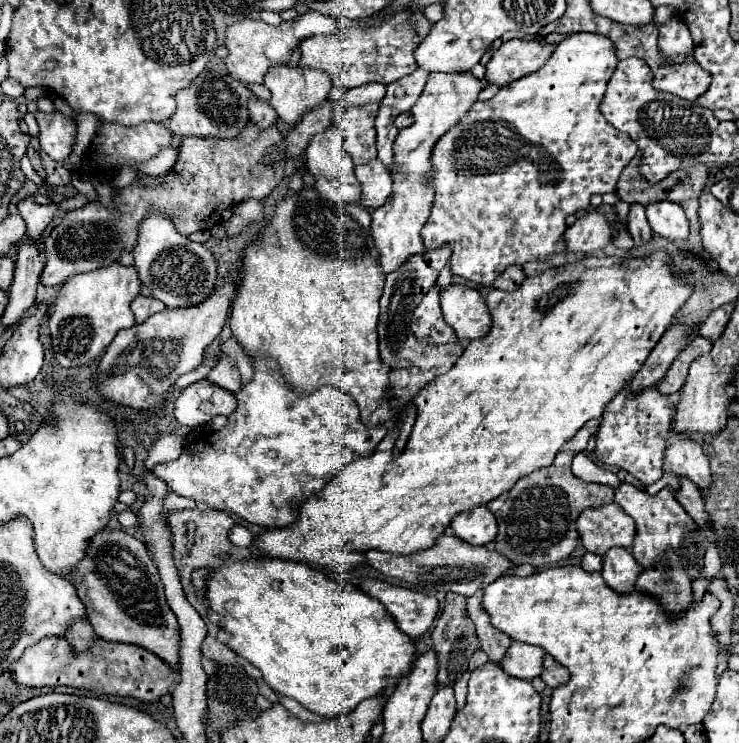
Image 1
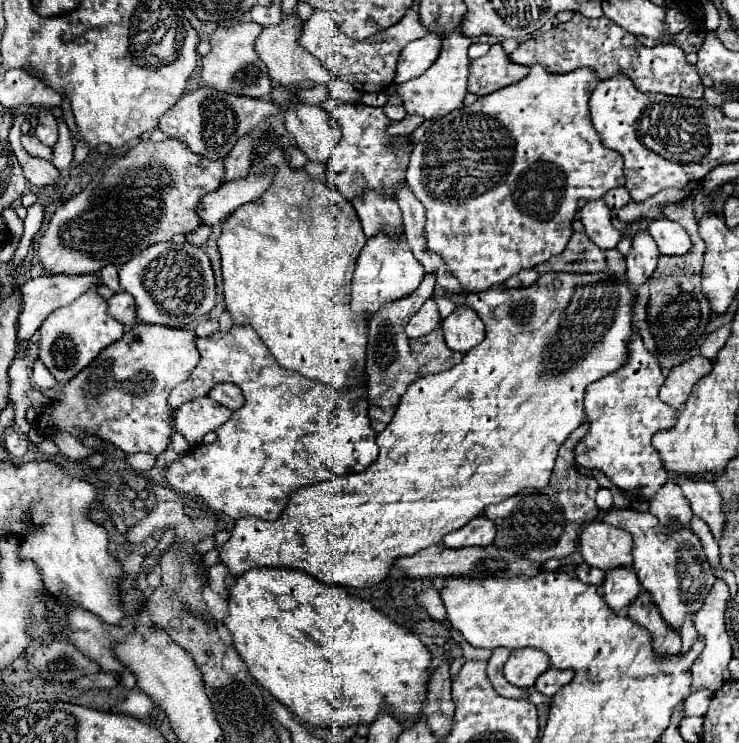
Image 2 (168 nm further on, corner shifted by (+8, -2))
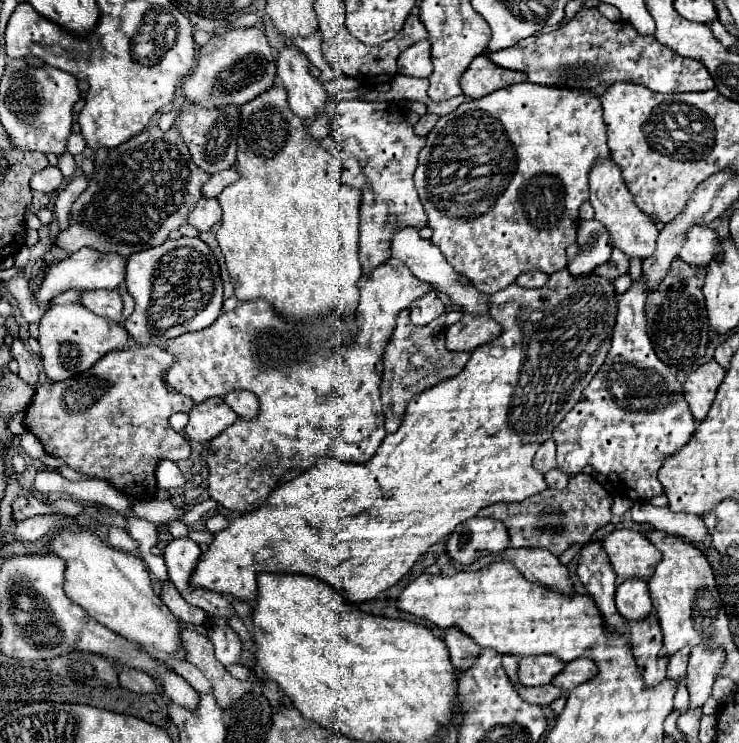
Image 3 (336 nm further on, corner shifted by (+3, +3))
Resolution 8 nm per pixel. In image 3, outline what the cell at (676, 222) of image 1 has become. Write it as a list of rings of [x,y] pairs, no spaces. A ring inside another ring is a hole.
[[[695,225],[687,231],[679,257],[689,265],[709,265],[709,261],[719,253],[715,247],[715,239],[717,233],[713,229]]]

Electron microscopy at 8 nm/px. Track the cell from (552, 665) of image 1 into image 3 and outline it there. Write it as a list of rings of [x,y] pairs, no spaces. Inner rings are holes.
[[[579,657],[575,661],[569,661],[565,665],[565,669],[561,673],[557,673],[557,677],[553,677],[553,685],[561,691],[571,691],[575,689],[579,683],[583,683],[585,679],[591,679],[597,673],[597,667],[591,659]]]

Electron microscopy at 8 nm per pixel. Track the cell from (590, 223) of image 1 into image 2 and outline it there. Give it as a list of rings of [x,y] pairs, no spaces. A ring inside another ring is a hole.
[[[604,198],[590,200],[580,210],[580,220],[582,220],[584,228],[586,228],[586,236],[602,250],[616,248],[616,244],[624,236],[620,230],[614,228],[612,218],[610,218],[610,208],[606,206]]]

